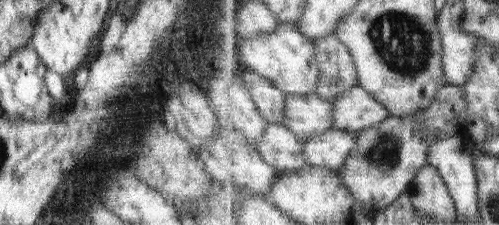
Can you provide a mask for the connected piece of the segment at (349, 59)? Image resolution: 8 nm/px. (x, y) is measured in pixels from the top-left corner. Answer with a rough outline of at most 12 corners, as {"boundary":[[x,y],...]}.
{"boundary":[[338,34],[316,38],[325,71],[317,92],[336,103],[361,85],[353,50]]}

